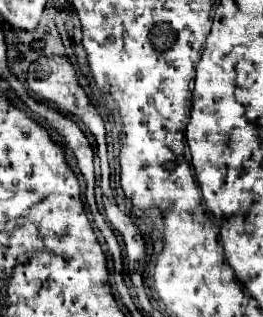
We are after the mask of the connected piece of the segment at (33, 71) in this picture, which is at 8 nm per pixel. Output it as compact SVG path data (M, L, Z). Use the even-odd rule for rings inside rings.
M53 55L53 57L39 57L35 63L31 63L31 67L27 71L27 89L33 91L41 101L51 103L65 117L77 117L77 121L87 125L89 133L95 137L95 143L97 143L97 155L99 155L99 161L101 161L101 183L103 183L103 189L107 189L109 187L109 163L107 163L105 125L103 125L101 115L95 111L95 107L87 99L83 87L79 85L75 69L71 67L71 63L67 59L63 59L63 57L57 57L57 55Z

